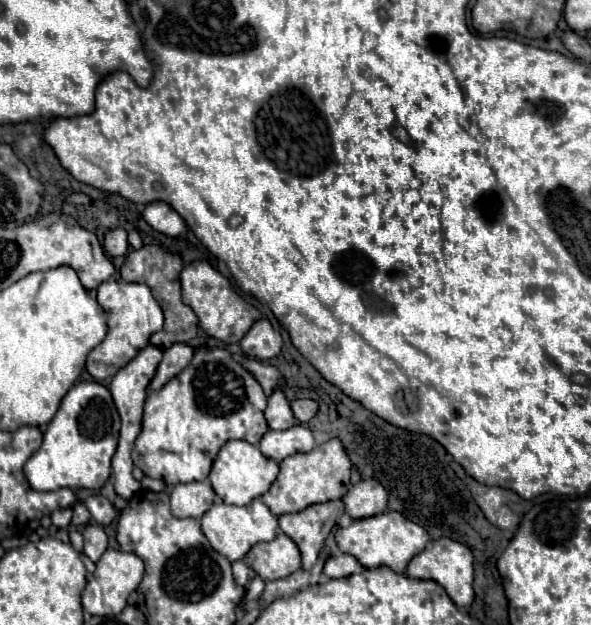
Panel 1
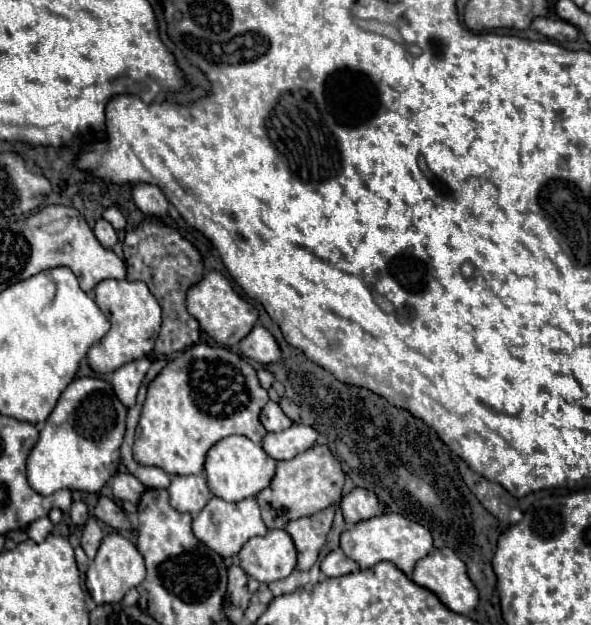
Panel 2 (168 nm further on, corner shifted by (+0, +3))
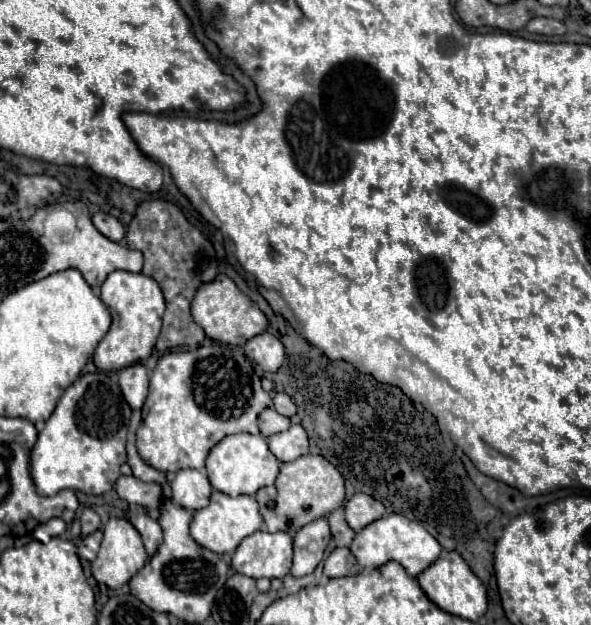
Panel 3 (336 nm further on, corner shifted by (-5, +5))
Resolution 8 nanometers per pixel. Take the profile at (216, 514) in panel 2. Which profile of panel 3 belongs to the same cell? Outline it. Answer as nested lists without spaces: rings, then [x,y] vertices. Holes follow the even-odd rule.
[[[213,492],[211,494],[211,504],[207,508],[201,508],[197,512],[193,512],[193,520],[191,520],[191,536],[197,544],[201,544],[203,548],[209,548],[215,554],[233,554],[237,544],[257,532],[261,528],[263,520],[259,514],[259,506],[257,500],[253,496],[227,496],[223,492]]]

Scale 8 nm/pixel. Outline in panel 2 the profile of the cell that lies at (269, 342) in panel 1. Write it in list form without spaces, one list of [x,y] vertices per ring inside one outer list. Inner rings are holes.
[[[260,322],[250,330],[250,334],[246,338],[242,338],[240,350],[244,356],[248,356],[256,362],[262,362],[262,364],[280,360],[280,348],[278,348],[274,336]]]

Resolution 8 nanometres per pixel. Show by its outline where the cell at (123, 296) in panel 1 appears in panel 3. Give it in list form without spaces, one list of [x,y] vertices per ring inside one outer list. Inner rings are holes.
[[[115,270],[107,276],[107,280],[101,286],[101,300],[109,308],[113,324],[93,354],[95,366],[105,372],[121,370],[129,364],[135,364],[151,356],[161,330],[161,316],[165,312],[165,300],[159,284],[141,272],[135,274],[135,272]]]

